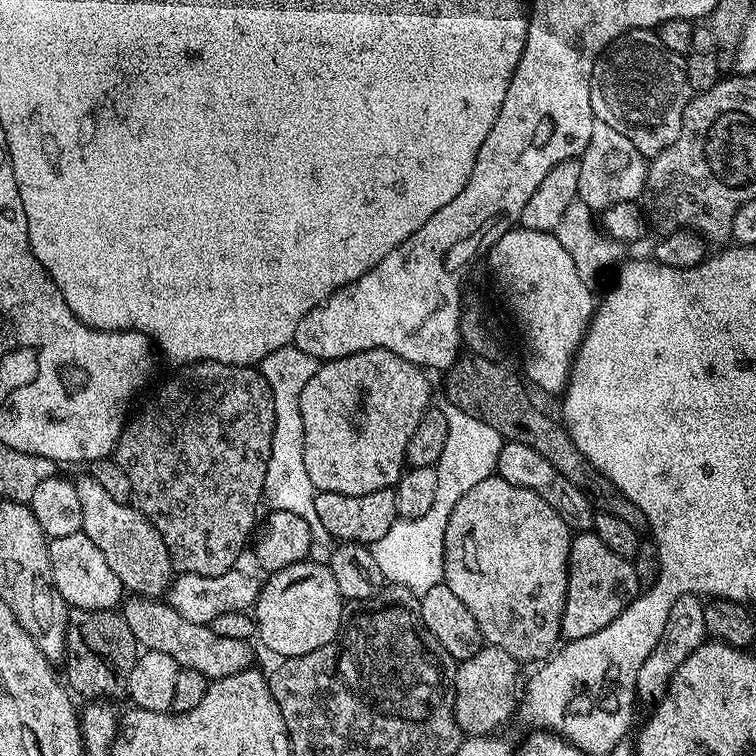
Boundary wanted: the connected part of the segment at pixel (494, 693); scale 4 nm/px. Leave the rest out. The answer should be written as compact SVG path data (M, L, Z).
M488 644L485 647L482 647L478 650L478 654L474 654L474 658L466 658L465 660L459 661L455 665L454 675L452 677L452 685L454 686L454 714L456 715L456 721L460 727L461 733L467 734L469 737L473 736L486 736L492 733L495 733L495 728L500 728L508 719L512 716L512 711L517 711L518 708L518 688L516 692L516 678L520 674L521 665L514 659L510 654L506 654L506 650L502 650L498 646L493 644Z

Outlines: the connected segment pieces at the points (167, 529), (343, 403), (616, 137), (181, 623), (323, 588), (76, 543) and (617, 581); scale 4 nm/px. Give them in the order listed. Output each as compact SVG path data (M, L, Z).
M198 360L177 367L175 370L177 372L141 406L140 413L136 417L133 415L120 429L114 458L118 462L118 466L122 466L122 470L126 470L126 478L130 478L132 504L162 536L162 542L166 544L166 550L172 559L173 569L180 574L189 572L203 576L217 576L223 572L233 571L237 567L236 559L239 558L240 551L243 550L244 543L248 540L248 535L250 535L249 540L253 535L252 527L256 524L256 511L259 510L260 504L262 508L266 470L268 469L268 459L272 453L272 439L275 430L274 402L266 378L255 367L247 364Z
M371 348L355 352L349 356L343 356L337 360L326 360L319 365L317 372L301 394L302 423L305 426L304 461L306 462L306 474L310 474L310 482L316 487L317 492L333 492L334 494L374 494L374 490L395 489L400 481L400 475L406 471L406 446L410 446L410 438L418 422L422 422L422 414L430 406L428 400L432 396L432 388L428 385L429 373L418 364L406 362L398 354L394 354L385 348Z
M596 120L590 130L590 142L584 155L579 157L578 199L594 210L607 210L622 202L636 202L643 197L649 161L614 126Z
M133 595L122 604L122 615L130 634L134 634L137 645L150 652L170 654L181 668L193 668L210 682L218 678L230 678L242 670L253 667L252 644L238 638L218 638L207 624L191 624L178 610L174 610L163 599Z
M315 558L299 560L294 562L294 566L286 566L271 573L267 579L268 581L265 579L260 586L260 596L254 605L254 619L258 640L261 640L276 658L310 654L310 650L318 650L340 635L342 621L346 616L346 601L340 595L338 582L334 582L334 574L328 569L327 563L320 561L319 564Z
M83 530L66 534L66 538L49 539L48 553L50 554L52 585L56 587L58 594L62 594L69 609L102 610L107 608L112 610L121 603L126 592L124 584L118 578L118 574L110 570L110 565L102 555L102 550L98 550L98 546L90 542L90 538Z
M576 532L572 537L568 559L568 585L560 623L561 637L569 641L598 634L598 630L610 626L610 622L614 622L614 618L618 618L618 614L630 606L641 588L632 560L614 554L614 550L610 550L610 546L606 546L595 532Z

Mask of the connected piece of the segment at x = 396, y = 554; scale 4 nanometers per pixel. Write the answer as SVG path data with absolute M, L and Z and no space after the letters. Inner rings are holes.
M447 398L441 399L438 407L442 410L442 414L446 414L448 429L446 430L446 450L442 450L442 458L434 466L438 474L438 490L434 494L434 506L430 506L430 510L426 510L422 518L397 519L396 524L390 526L390 530L386 530L386 534L382 534L382 538L378 538L378 542L370 546L374 554L374 562L378 562L378 570L382 570L385 581L392 586L409 588L411 592L417 594L430 590L430 586L444 583L444 539L446 522L450 522L450 510L458 506L458 501L462 498L462 494L466 494L466 490L478 486L478 482L495 473L498 454L506 442L504 437L498 434L498 430L494 430L494 426L486 426L486 422L474 418L474 414L466 414L466 410L451 404Z

